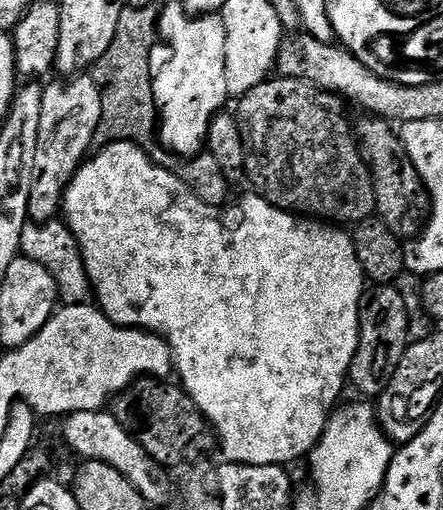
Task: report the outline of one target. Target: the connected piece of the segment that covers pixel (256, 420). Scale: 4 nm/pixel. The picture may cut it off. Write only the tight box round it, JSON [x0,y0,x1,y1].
[62,142,366,465]

